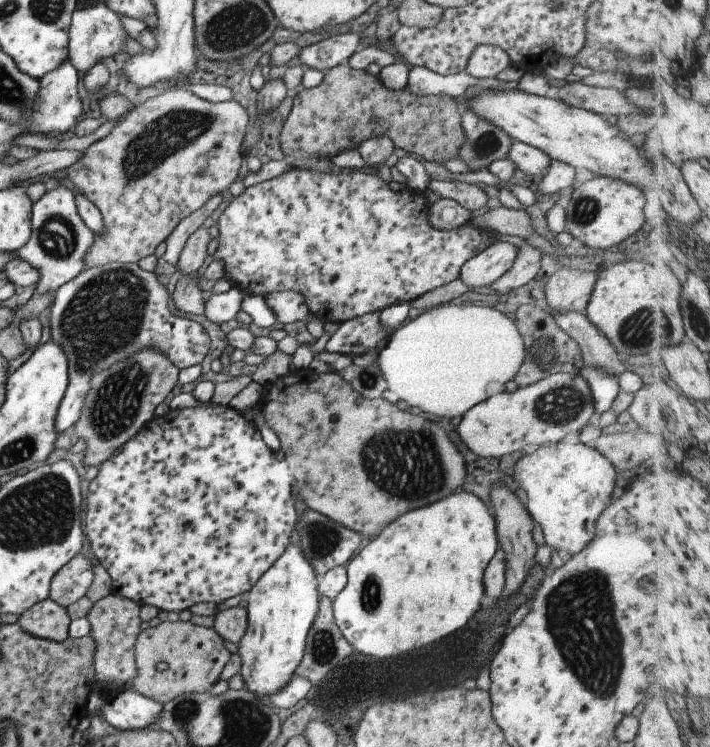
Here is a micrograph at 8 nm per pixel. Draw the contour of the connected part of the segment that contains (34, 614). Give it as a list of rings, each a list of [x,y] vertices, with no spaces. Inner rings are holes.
[[[44,599],[19,615],[16,624],[32,636],[61,643],[68,638],[70,622],[65,608]]]

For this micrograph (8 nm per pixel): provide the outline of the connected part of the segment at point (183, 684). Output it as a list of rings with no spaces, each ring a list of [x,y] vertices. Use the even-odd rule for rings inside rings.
[[[171,615],[170,619],[160,622],[153,628],[141,630],[133,646],[134,666],[136,673],[132,679],[132,692],[145,699],[165,705],[170,699],[192,693],[205,693],[220,679],[220,674],[230,658],[224,643],[211,627],[195,625],[190,621],[181,622],[181,618]],[[157,664],[165,664],[165,670],[157,670]]]

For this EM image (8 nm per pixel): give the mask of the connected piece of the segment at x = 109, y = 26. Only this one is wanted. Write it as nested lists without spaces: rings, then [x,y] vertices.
[[[101,1],[86,5],[76,2],[68,27],[68,58],[77,71],[88,70],[98,61],[115,54],[123,46],[126,36],[116,14]]]

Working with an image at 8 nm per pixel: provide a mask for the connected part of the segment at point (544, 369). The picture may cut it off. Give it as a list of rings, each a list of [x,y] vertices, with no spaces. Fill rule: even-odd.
[[[520,305],[514,313],[513,322],[528,357],[519,366],[512,379],[517,387],[525,387],[530,383],[538,382],[551,374],[560,372],[579,373],[583,367],[582,353],[579,346],[565,335],[556,325],[549,311],[543,311],[535,306]]]

